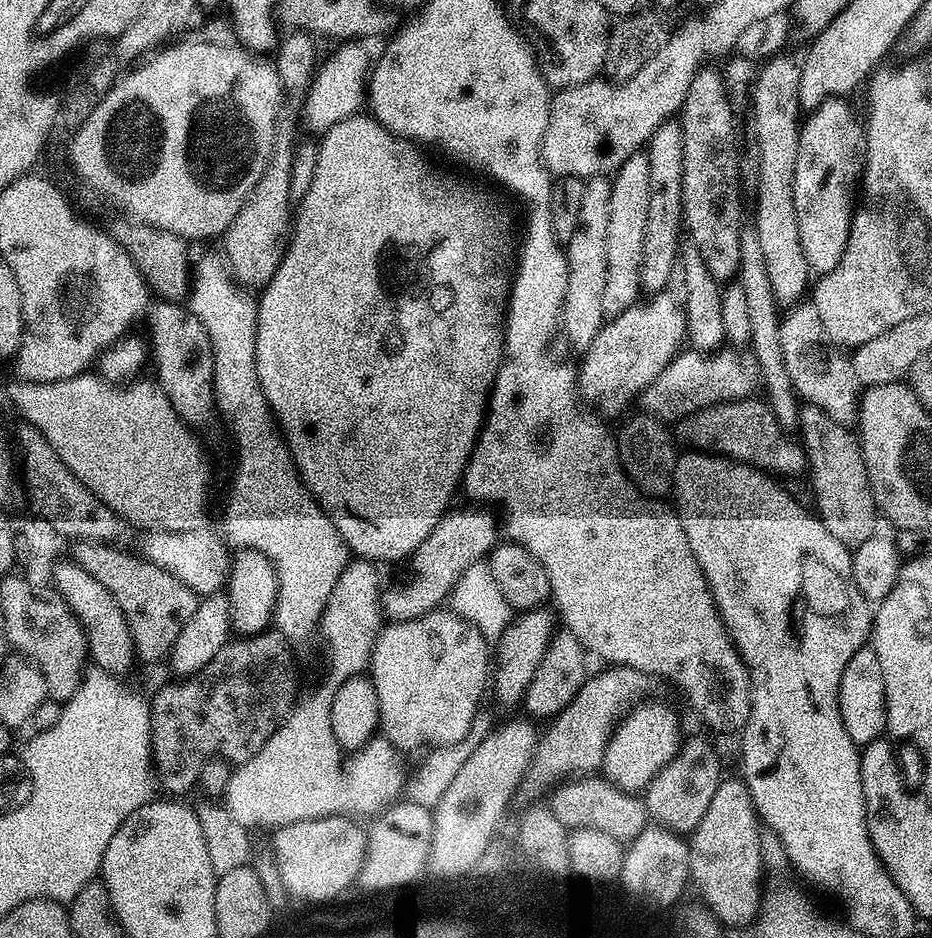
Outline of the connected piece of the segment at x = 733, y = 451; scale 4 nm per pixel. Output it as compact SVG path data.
M756 399L712 404L709 408L690 413L687 418L675 425L674 432L679 443L689 444L689 449L699 450L705 454L735 460L737 464L749 464L751 468L758 468L761 472L767 472L776 478L799 477L803 473L800 471L808 468L804 445L784 430L767 402Z

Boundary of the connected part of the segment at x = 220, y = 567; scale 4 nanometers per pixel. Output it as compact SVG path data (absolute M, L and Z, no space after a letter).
M197 526L191 532L148 531L152 532L146 533L140 540L139 555L154 566L174 574L174 578L190 586L197 597L209 596L227 585L233 553L228 552L229 545L219 535L216 537L214 533L207 532L204 526Z

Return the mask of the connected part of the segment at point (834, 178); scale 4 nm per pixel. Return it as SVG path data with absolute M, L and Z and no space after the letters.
M833 98L822 102L822 106L811 109L812 116L803 121L800 125L800 141L798 142L798 162L794 170L794 210L798 214L798 238L802 238L802 254L806 254L806 258L810 261L810 268L813 273L823 274L834 270L834 266L838 266L838 262L842 262L842 254L846 250L846 242L850 234L850 226L852 225L852 213L854 211L854 200L852 204L852 191L857 191L858 185L862 180L864 171L864 153L866 151L866 128L863 123L856 121L856 116L852 113L852 108L848 105L849 101L844 98Z

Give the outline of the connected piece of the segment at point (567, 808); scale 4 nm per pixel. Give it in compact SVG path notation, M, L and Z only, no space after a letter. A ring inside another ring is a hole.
M572 778L561 783L552 794L552 812L569 830L593 828L602 830L602 834L610 834L615 840L631 842L649 823L648 809L639 795L615 788L603 778Z

